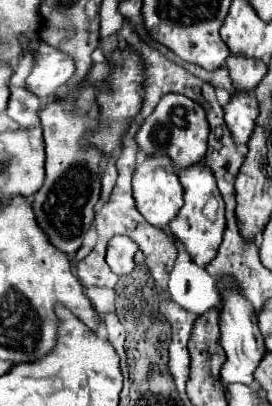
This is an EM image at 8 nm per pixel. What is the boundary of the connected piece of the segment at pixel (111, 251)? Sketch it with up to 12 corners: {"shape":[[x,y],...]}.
{"shape":[[128,236],[108,242],[106,262],[118,276],[134,270],[138,244]]}

